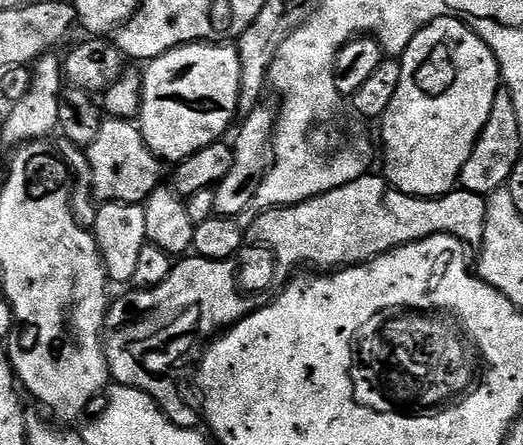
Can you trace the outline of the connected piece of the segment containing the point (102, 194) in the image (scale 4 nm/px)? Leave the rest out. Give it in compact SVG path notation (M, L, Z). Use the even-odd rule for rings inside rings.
M103 118L96 141L85 148L86 160L90 162L88 176L92 195L99 204L103 203L145 203L146 199L160 185L163 164L148 149L142 136L142 128L129 119Z

